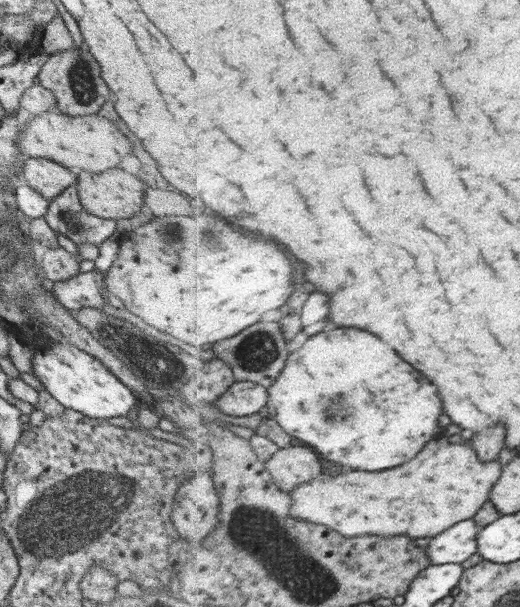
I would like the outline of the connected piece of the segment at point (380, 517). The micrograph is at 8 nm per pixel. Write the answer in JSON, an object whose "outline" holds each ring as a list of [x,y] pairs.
{"outline":[[[432,441],[412,463],[404,467],[396,467],[396,471],[352,471],[336,477],[320,477],[314,481],[303,483],[290,495],[294,497],[291,515],[303,520],[331,527],[348,538],[372,535],[410,535],[414,539],[420,537],[436,537],[450,529],[452,525],[472,519],[482,505],[490,499],[494,485],[502,475],[502,465],[498,461],[484,463],[478,459],[476,451],[468,445],[454,445],[448,441]]]}

